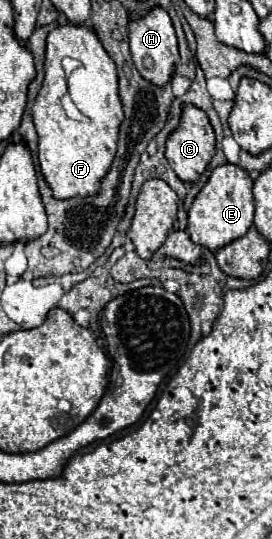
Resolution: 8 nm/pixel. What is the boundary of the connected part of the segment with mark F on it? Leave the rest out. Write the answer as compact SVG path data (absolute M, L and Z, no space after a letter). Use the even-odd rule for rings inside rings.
M65 24L55 28L47 36L47 54L44 61L44 80L33 102L33 124L39 136L37 158L45 182L51 186L57 200L75 196L95 196L101 180L111 168L117 152L119 124L123 122L123 108L117 90L117 68L111 56L103 50L97 34L77 24ZM65 56L77 58L81 68L69 78L73 80L75 106L89 118L87 122L69 120L61 106L61 96L69 94L69 86L63 84L61 60Z

